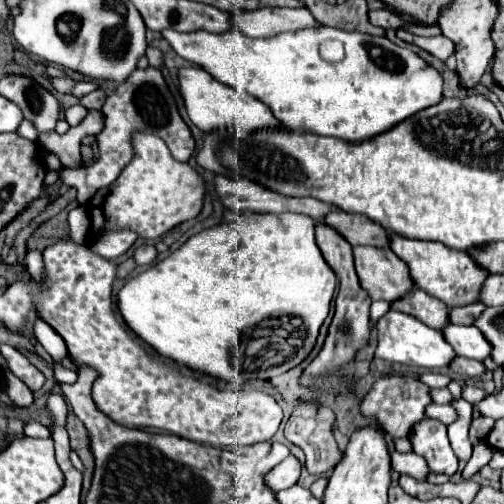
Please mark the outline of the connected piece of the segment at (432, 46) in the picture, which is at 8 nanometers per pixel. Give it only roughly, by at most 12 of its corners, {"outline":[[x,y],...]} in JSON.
{"outline":[[405,30],[397,38],[411,42],[445,60],[453,54],[455,44],[445,36],[423,38]]}

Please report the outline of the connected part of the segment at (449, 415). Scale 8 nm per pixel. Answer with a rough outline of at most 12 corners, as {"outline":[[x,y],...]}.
{"outline":[[433,404],[425,408],[425,416],[449,426],[457,414],[447,404]]}

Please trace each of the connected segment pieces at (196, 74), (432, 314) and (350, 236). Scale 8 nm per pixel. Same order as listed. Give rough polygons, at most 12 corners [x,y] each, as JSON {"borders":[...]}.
{"borders":[[[203,68],[177,70],[189,120],[203,132],[279,128],[263,102]],[[417,286],[391,308],[435,330],[449,324],[447,304]],[[361,214],[323,218],[351,246],[389,246],[385,228]]]}

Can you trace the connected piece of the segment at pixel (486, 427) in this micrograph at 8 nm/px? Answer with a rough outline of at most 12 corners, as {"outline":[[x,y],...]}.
{"outline":[[475,418],[471,424],[473,444],[493,428],[491,418]]}

